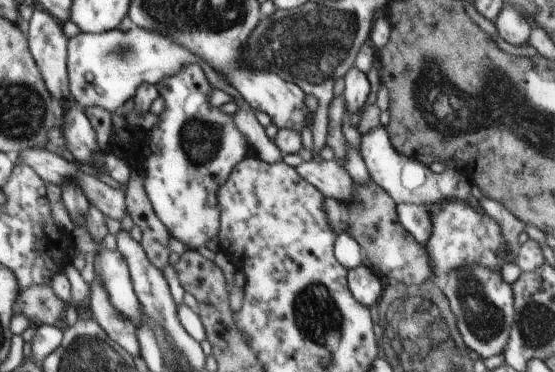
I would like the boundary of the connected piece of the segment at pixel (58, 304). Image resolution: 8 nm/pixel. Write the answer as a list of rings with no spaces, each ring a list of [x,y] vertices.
[[[31,285],[23,289],[18,298],[18,306],[32,322],[40,322],[63,329],[69,328],[65,321],[67,302],[55,294],[54,287],[49,285]]]

